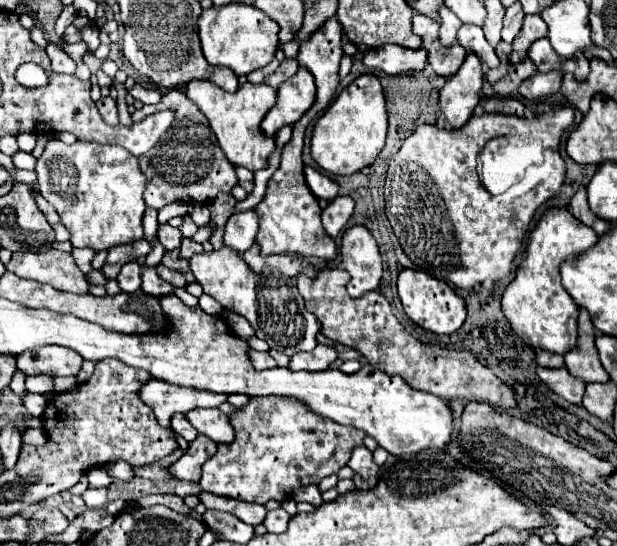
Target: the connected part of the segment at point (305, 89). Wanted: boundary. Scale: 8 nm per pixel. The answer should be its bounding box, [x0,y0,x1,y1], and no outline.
[260,67,314,137]

